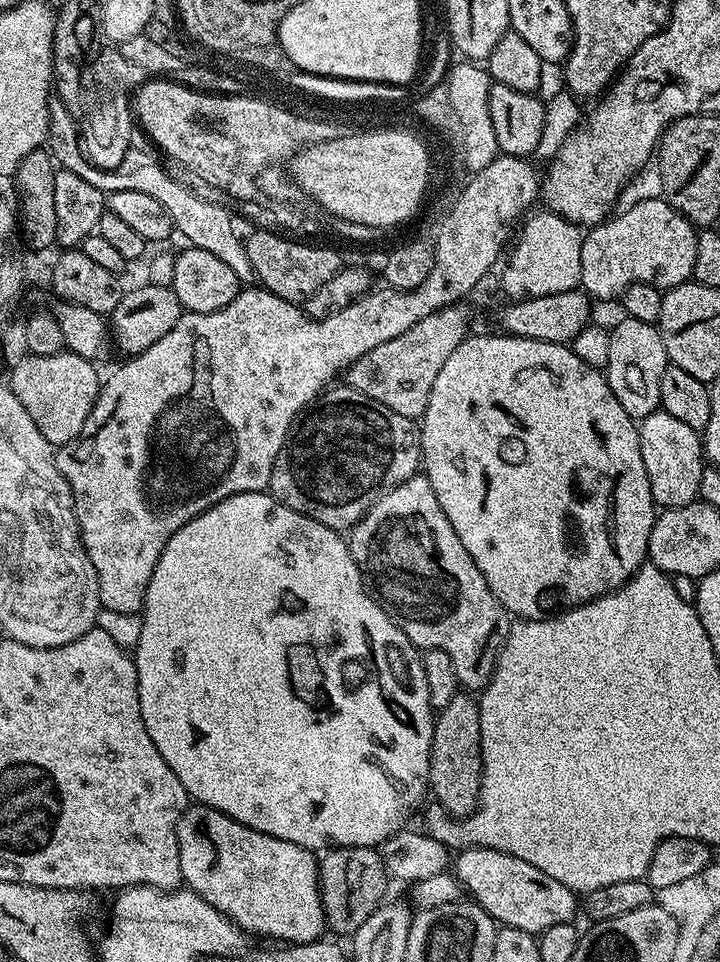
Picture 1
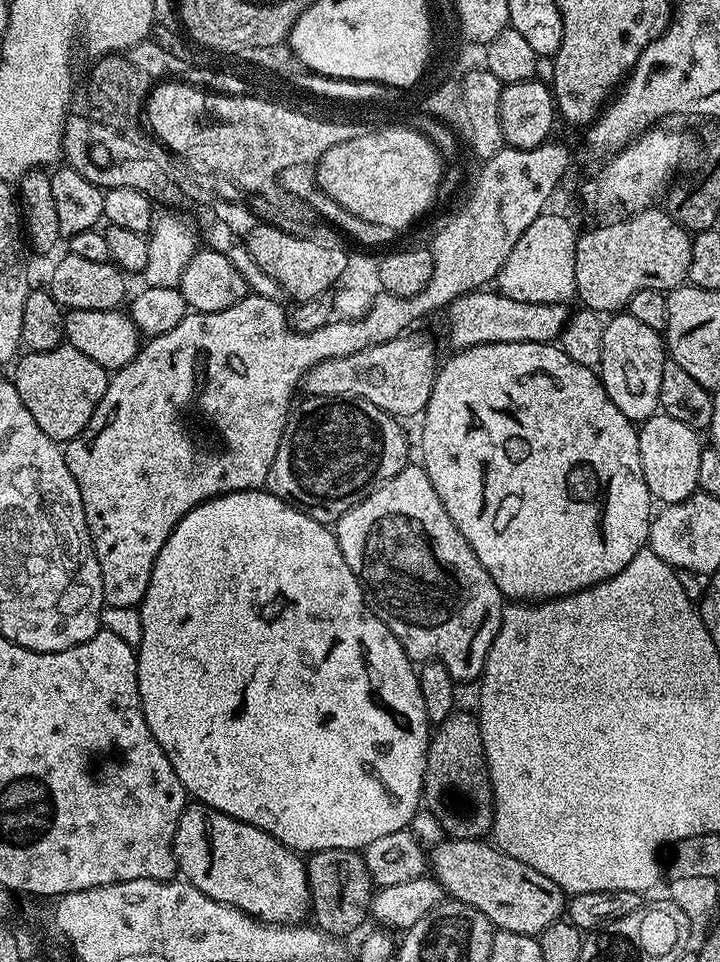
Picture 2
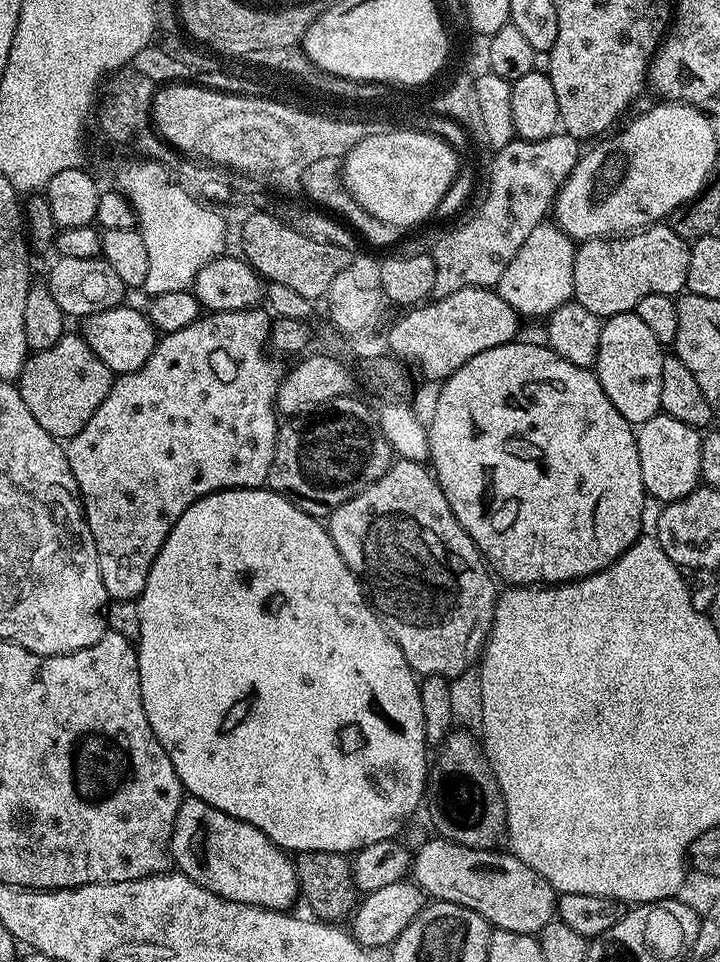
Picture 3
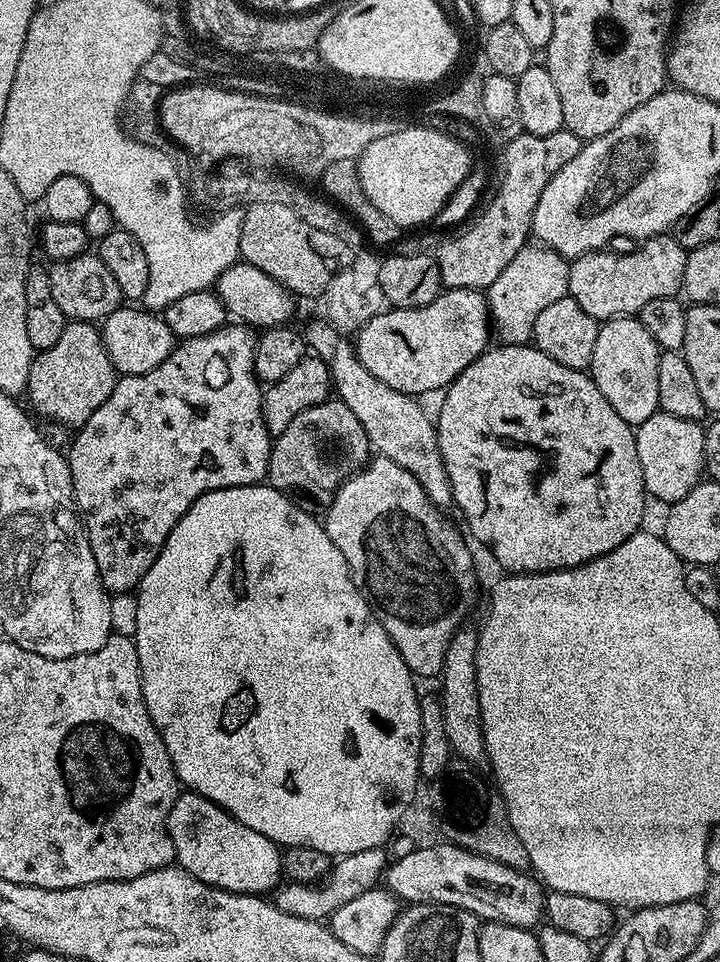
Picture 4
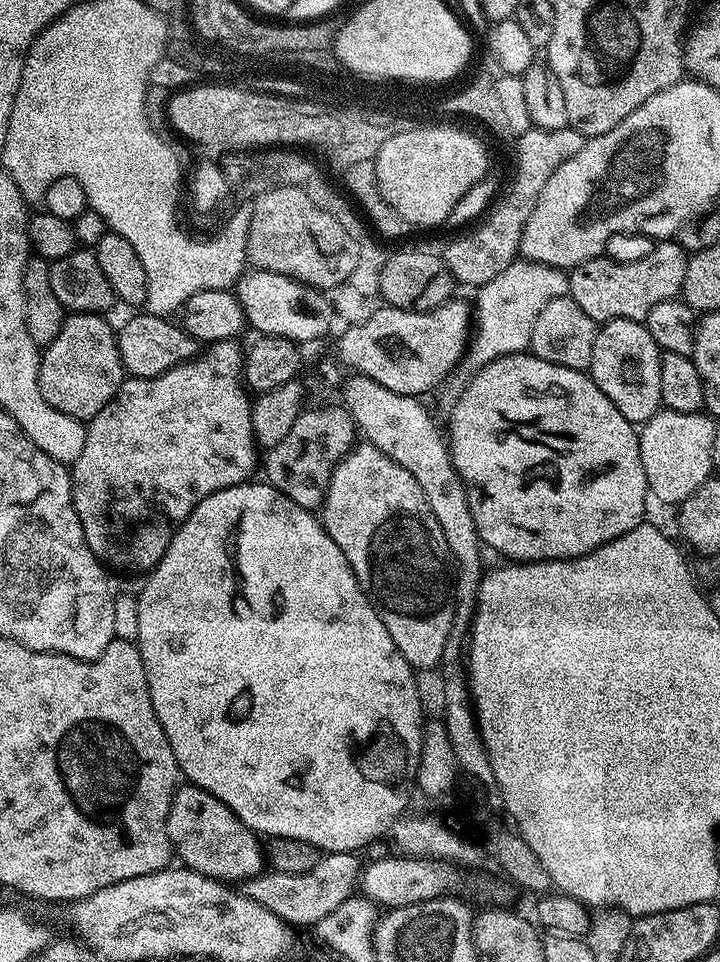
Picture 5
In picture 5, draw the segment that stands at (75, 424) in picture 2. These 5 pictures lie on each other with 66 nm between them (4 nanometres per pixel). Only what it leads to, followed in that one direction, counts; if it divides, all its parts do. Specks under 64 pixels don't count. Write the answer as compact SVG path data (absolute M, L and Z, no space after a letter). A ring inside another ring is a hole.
M74 312L65 315L64 325L54 342L40 357L42 398L70 418L90 422L119 394L126 373L120 357L117 329L107 324L99 312Z

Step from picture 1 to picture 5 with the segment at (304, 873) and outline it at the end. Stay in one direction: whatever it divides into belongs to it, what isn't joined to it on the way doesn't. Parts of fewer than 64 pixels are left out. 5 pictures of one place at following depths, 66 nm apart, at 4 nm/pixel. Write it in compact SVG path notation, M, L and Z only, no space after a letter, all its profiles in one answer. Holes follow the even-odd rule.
M185 783L176 789L168 815L168 837L175 855L179 859L181 856L187 867L221 882L247 881L260 875L266 864L257 833L243 824L221 800L194 784Z

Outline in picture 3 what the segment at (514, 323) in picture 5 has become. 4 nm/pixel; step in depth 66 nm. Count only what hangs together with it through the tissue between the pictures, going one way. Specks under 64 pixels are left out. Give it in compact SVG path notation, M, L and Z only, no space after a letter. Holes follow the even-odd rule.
M555 222L534 226L526 242L522 242L518 254L510 258L510 266L502 270L502 278L498 278L494 291L500 295L502 302L506 302L506 306L510 306L522 318L547 318L551 312L558 310L558 306L573 299L576 249L574 241Z

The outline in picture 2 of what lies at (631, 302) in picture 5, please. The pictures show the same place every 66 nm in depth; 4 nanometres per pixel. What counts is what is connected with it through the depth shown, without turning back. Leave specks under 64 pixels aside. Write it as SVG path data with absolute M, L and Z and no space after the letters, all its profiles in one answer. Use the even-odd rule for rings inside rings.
M653 206L642 212L633 212L628 220L616 220L613 224L604 224L601 228L581 231L576 238L574 254L574 282L576 296L583 307L601 314L616 314L627 309L630 298L638 290L658 290L665 294L681 287L688 279L690 270L690 246L692 236L663 207Z

